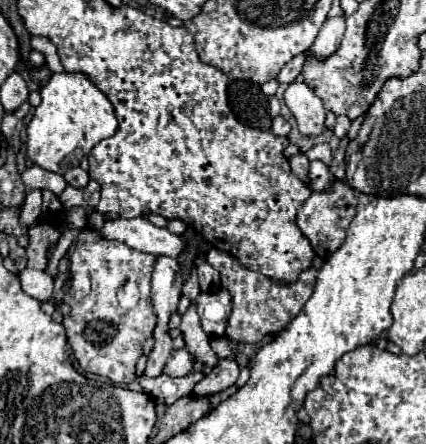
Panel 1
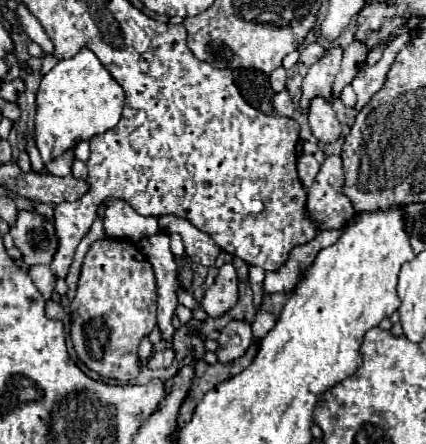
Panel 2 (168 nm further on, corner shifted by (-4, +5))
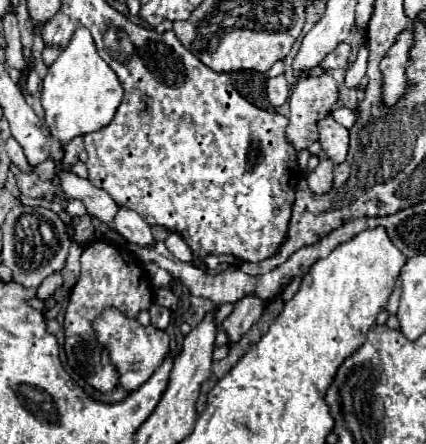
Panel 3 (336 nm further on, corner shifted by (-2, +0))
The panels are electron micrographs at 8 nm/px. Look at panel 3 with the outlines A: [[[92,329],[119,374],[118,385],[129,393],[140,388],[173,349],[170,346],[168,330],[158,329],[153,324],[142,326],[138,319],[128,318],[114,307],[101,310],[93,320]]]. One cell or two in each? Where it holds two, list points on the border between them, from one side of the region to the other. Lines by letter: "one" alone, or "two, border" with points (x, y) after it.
A: one

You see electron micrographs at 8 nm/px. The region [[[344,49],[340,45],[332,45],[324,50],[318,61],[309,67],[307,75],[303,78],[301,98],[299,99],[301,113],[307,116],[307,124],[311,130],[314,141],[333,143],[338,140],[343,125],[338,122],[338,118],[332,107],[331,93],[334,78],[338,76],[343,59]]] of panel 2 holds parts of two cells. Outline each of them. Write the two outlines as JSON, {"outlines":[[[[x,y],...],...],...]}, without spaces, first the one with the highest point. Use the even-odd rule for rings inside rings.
{"outlines":[[[[332,45],[309,67],[307,75],[303,78],[302,95],[299,99],[301,113],[307,114],[310,100],[314,97],[324,97],[328,102],[332,102],[332,84],[340,71],[343,52],[344,49],[340,45]]],[[[318,96],[310,100],[306,116],[314,141],[328,144],[341,137],[343,125],[338,122],[331,102],[324,97]]]]}

